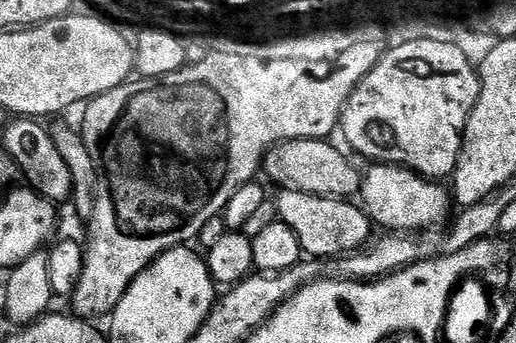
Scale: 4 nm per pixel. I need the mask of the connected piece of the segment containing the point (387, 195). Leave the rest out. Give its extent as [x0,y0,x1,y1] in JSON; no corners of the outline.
[359,163,451,233]

